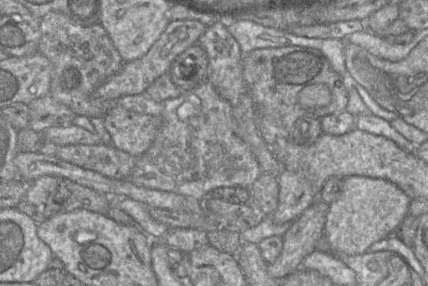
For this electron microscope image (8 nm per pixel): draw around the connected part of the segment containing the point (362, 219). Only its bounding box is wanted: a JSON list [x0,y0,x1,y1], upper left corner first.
[325,175,410,254]

